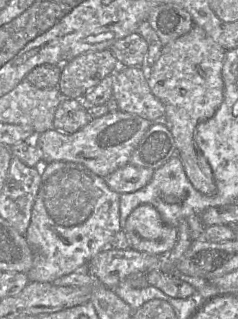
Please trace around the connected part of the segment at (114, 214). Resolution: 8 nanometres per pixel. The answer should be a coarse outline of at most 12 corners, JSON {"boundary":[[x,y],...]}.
{"boundary":[[43,163],[30,282],[85,271],[121,230],[119,197],[80,163]]}

